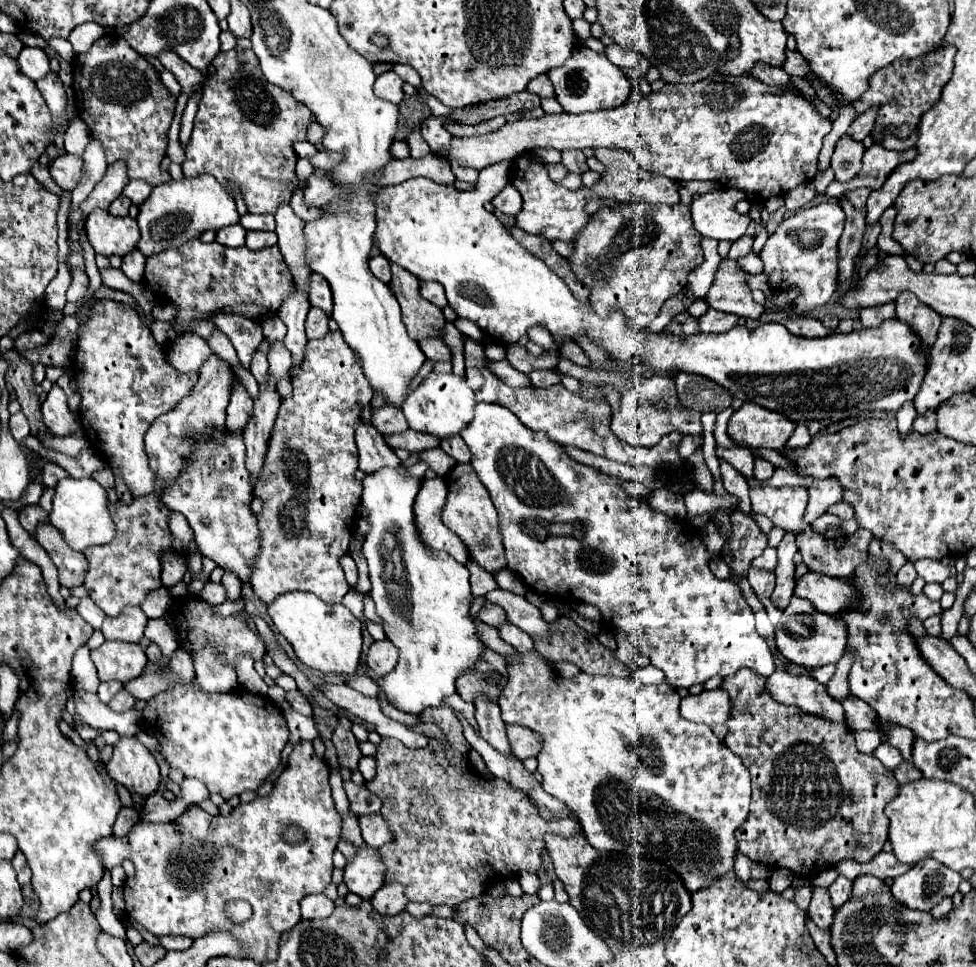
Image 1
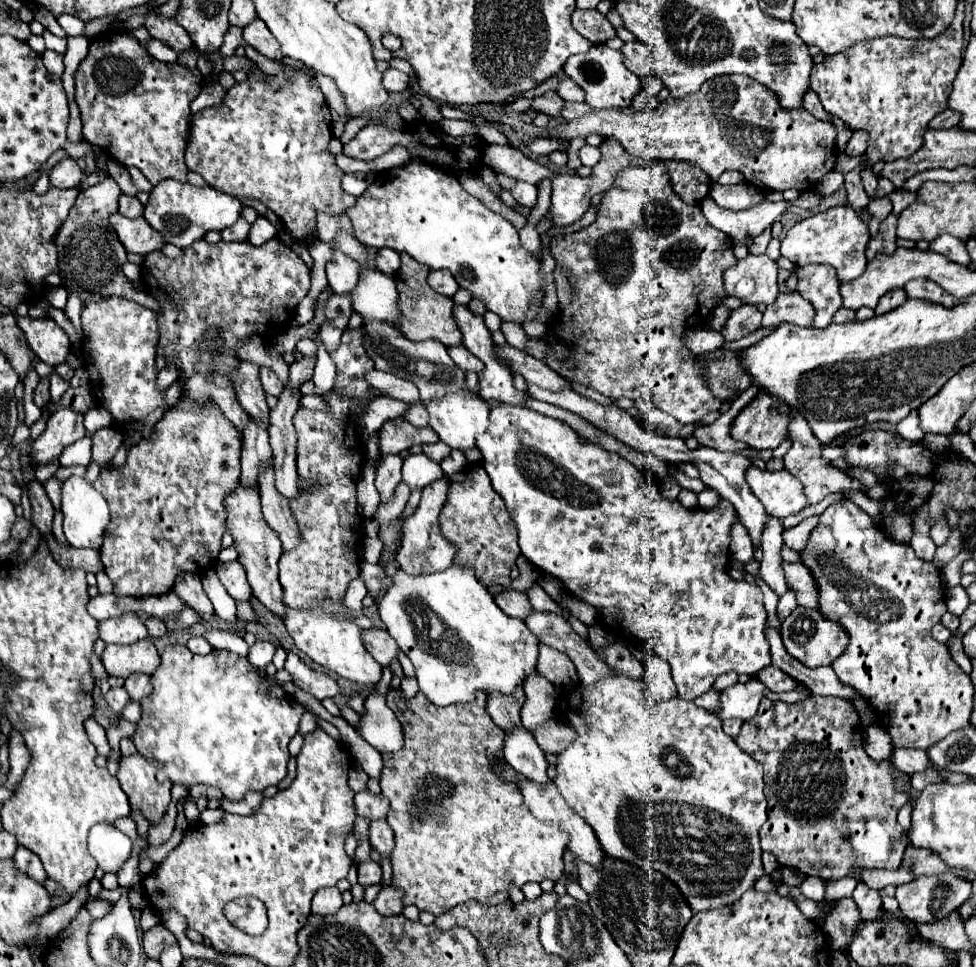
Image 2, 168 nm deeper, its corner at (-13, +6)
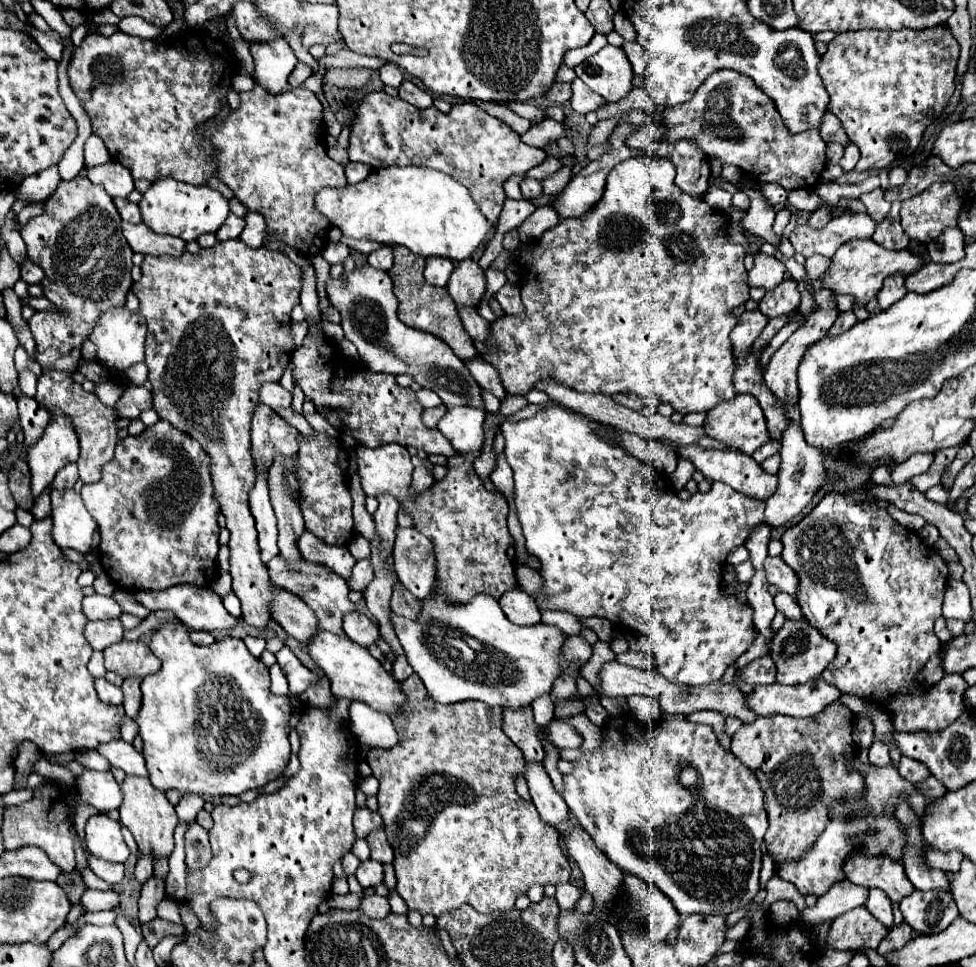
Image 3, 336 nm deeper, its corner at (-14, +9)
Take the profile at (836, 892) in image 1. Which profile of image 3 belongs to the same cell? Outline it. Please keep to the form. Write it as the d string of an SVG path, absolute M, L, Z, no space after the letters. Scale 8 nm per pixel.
M869 889L865 907L869 913L881 921L885 927L893 927L893 909L891 909L891 899L881 891L881 889Z

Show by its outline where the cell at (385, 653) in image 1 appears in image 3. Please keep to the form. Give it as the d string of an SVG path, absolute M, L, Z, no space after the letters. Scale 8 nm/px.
M347 613L347 617L343 617L343 631L361 647L371 647L381 637L379 627L361 613Z

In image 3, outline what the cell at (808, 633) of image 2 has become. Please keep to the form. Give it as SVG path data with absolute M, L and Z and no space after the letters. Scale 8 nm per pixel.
M805 617L797 621L787 619L783 627L777 631L777 635L773 637L773 649L771 649L771 659L777 665L777 683L797 685L819 677L823 669L831 663L835 653L837 653L835 643L823 637L815 627L811 627Z

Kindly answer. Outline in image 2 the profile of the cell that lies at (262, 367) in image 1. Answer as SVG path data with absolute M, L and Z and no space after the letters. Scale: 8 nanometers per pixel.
M260 368L260 382L262 382L262 388L264 388L264 392L266 394L270 394L270 396L280 396L282 394L282 390L284 390L284 384L276 378L276 374L272 372L272 370L268 370L268 368Z

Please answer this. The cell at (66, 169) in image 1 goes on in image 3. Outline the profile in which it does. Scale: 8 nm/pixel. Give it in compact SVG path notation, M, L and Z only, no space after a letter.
M57 165L37 173L37 175L31 175L31 177L25 177L23 183L19 185L19 199L27 199L31 203L37 203L37 201L43 201L47 197L51 197L55 193L55 189L59 187L61 183L61 175L59 175L59 169Z

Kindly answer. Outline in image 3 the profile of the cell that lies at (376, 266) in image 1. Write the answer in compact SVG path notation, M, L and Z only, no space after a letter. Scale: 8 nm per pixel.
M379 247L377 251L373 251L369 257L367 257L369 265L373 269L379 269L379 271L389 271L391 265L393 265L393 249L391 247Z

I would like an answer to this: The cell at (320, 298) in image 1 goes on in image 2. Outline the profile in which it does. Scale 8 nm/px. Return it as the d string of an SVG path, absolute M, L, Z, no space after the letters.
M340 252L338 256L334 256L334 260L330 260L330 264L326 264L328 284L334 288L336 294L354 290L358 282L358 274L360 274L360 264L354 264L350 256L342 256Z

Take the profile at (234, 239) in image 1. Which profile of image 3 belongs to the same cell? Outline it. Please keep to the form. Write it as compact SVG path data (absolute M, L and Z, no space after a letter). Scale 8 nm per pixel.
M229 215L227 217L227 221L221 225L221 229L217 231L217 241L227 241L227 239L237 239L239 235L241 235L241 231L243 231L243 225L245 225L245 221L241 219L241 217L237 217L237 215Z

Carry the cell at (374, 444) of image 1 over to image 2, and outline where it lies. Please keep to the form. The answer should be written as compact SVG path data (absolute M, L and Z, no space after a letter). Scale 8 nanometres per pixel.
M382 456L382 462L376 470L376 488L380 492L380 502L382 504L392 500L394 490L396 490L398 482L402 480L400 468L402 468L402 458L400 456Z

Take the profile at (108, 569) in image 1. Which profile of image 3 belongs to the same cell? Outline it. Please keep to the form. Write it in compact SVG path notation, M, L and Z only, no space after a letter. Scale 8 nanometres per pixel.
M159 421L153 427L147 427L141 435L137 437L125 437L123 441L117 443L115 447L115 455L109 463L103 465L101 469L101 479L97 483L89 483L81 489L81 497L89 509L89 513L93 515L93 519L99 525L99 535L101 535L101 545L99 545L99 561L103 565L103 569L109 573L109 577L113 579L113 583L117 587L129 587L129 589L143 589L143 591L163 591L169 589L173 585L179 583L191 583L197 587L209 587L215 579L217 579L217 551L219 551L219 525L217 525L217 515L219 515L219 499L215 495L213 483L211 483L211 457L203 451L203 447L199 445L197 439L193 439L191 435L179 431L177 427L173 427L169 421Z

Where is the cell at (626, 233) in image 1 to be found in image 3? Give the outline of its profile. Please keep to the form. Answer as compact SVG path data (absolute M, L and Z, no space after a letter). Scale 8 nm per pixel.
M633 157L623 163L619 163L607 177L605 193L601 201L583 217L579 219L561 219L557 227L543 233L541 241L533 243L535 257L531 267L521 269L521 293L523 293L523 305L527 305L527 313L523 317L501 317L491 323L491 345L499 349L499 353L493 353L491 357L485 357L485 361L493 363L495 369L501 373L501 381L509 395L523 395L541 377L557 379L577 391L589 391L589 393L601 393L601 395L613 395L613 393L633 393L639 397L657 395L661 403L669 403L675 411L687 415L697 411L711 411L721 401L733 399L737 393L733 389L733 371L735 371L735 359L733 359L733 347L729 341L729 333L735 327L737 319L731 315L731 311L739 305L743 305L749 299L749 287L743 281L743 259L745 249L739 243L733 243L727 235L727 221L717 209L711 209L703 199L691 197L673 183L675 179L675 165L669 159L663 157Z

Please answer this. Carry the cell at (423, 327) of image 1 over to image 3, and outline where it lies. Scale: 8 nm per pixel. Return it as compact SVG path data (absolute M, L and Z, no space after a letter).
M393 247L393 253L395 253L395 263L391 267L391 279L393 279L393 293L399 299L399 319L413 329L419 329L443 339L459 359L475 357L477 353L475 353L475 347L471 345L471 337L467 337L467 331L461 325L461 317L447 289L427 285L427 281L423 279L425 259L415 257L415 253L403 247Z

